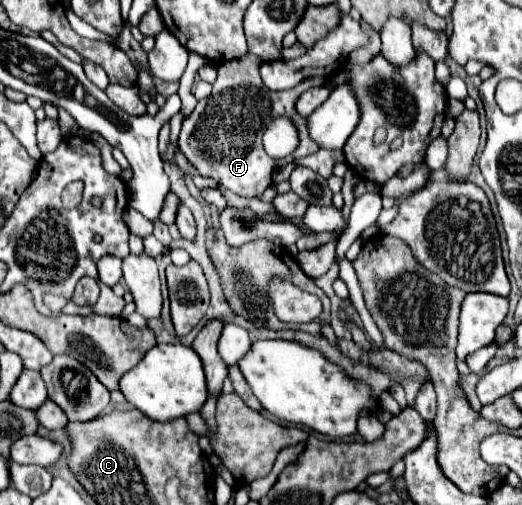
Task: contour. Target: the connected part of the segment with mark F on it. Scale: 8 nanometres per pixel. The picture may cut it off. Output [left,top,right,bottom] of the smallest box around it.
[179,55,323,197]

